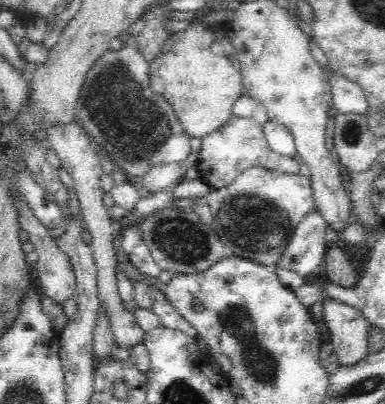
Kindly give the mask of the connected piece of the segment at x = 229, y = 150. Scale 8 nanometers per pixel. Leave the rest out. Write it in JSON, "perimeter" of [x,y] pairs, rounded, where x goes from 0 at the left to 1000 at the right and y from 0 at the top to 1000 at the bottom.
{"perimeter":[[[605,287],[574,322],[543,332],[522,351],[527,371],[517,381],[517,446],[543,455],[548,465],[584,465],[600,455],[631,421],[657,416],[657,411],[683,411],[714,426],[740,426],[740,431],[766,431],[777,436],[782,426],[782,396],[777,391],[751,391],[709,376],[694,356],[688,342],[688,317],[668,307],[662,297],[636,297]]]}

